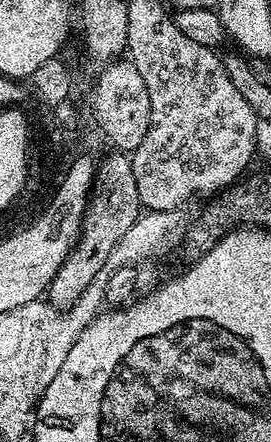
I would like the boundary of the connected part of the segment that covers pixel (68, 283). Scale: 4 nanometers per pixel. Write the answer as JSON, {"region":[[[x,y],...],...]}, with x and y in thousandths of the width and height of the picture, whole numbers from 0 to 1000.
{"region":[[[417,342],[402,346],[351,382],[343,412],[343,439],[332,443],[328,464],[314,471],[314,500],[299,509],[299,529],[284,548],[269,552],[269,566],[247,577],[232,604],[203,622],[203,631],[181,643],[173,679],[207,699],[251,699],[336,649],[336,631],[380,613],[380,595],[395,595],[395,577],[424,568],[424,550],[483,523],[483,514],[520,489],[520,452],[513,432],[498,423],[498,387],[491,360],[472,344]]]}

